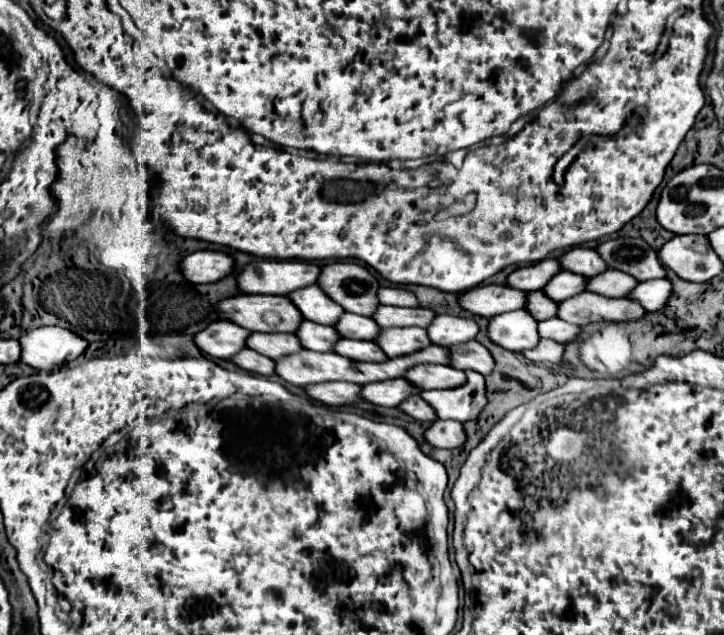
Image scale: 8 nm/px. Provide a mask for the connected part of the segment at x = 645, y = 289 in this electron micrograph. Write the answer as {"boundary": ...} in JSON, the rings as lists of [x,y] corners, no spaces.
{"boundary":[[[664,277],[664,279],[656,279],[656,281],[648,281],[648,283],[638,283],[636,289],[632,291],[632,295],[628,295],[636,301],[642,303],[642,307],[646,311],[664,311],[670,297],[672,297],[672,283]]]}

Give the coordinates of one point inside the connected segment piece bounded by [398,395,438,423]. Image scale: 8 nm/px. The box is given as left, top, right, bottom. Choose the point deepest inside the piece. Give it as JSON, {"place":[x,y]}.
{"place":[416,407]}

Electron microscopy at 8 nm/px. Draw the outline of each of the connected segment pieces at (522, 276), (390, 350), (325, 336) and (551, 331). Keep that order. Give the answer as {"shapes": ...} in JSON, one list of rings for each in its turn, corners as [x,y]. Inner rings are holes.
{"shapes":[[[[544,259],[528,267],[520,267],[508,275],[508,285],[522,291],[540,291],[548,285],[552,275],[562,271],[558,259]],[[542,285],[542,287],[540,287]]],[[[406,327],[406,329],[382,329],[380,339],[376,343],[382,347],[382,351],[390,357],[402,357],[412,355],[416,351],[422,351],[432,345],[428,331],[420,327]]],[[[302,321],[296,335],[300,337],[300,343],[310,351],[334,351],[334,345],[342,339],[336,327],[328,327],[312,321]]],[[[548,319],[548,321],[542,321],[538,325],[538,331],[542,337],[552,337],[552,339],[558,339],[560,343],[570,343],[570,341],[576,341],[582,333],[582,329],[578,325],[570,325],[566,321],[560,321],[560,319]]]]}

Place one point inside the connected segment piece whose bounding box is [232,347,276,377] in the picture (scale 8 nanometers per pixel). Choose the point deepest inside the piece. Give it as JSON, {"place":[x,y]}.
{"place":[250,360]}

